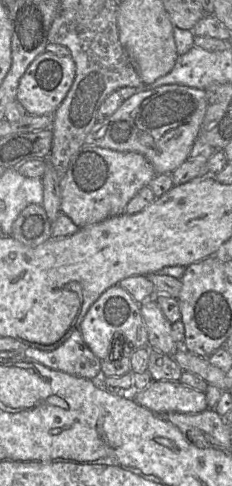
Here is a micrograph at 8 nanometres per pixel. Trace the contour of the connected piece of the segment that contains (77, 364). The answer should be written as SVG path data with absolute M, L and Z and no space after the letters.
M79 329L73 330L71 335L54 350L26 347L24 356L48 368L73 376L90 380L99 380L101 377L101 360L84 342Z

